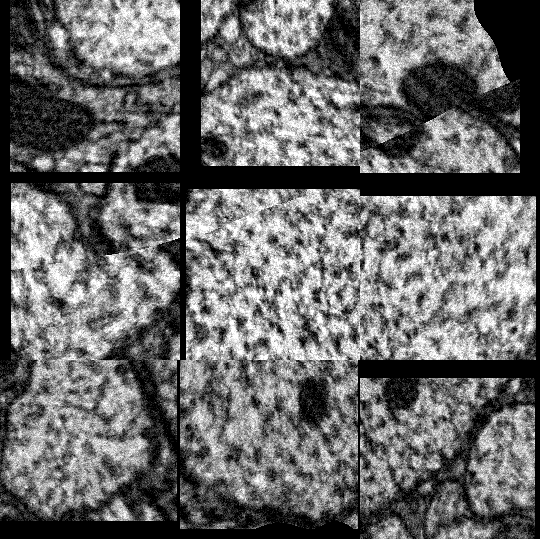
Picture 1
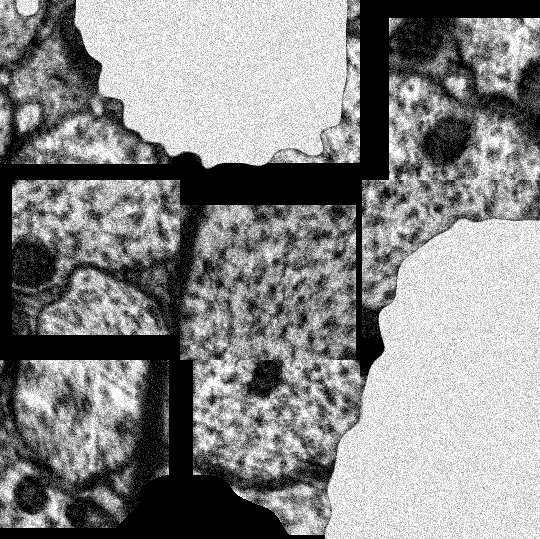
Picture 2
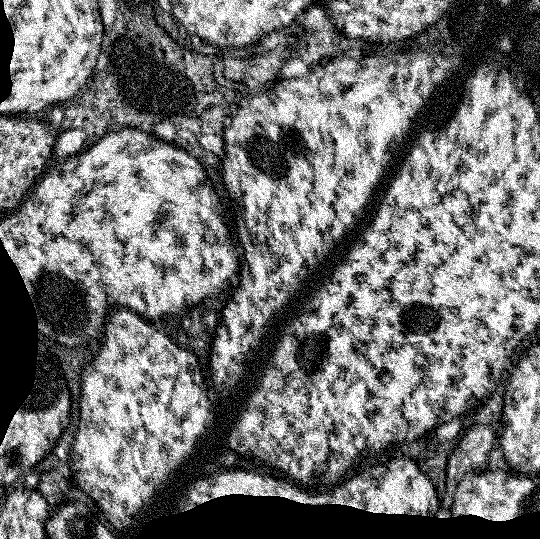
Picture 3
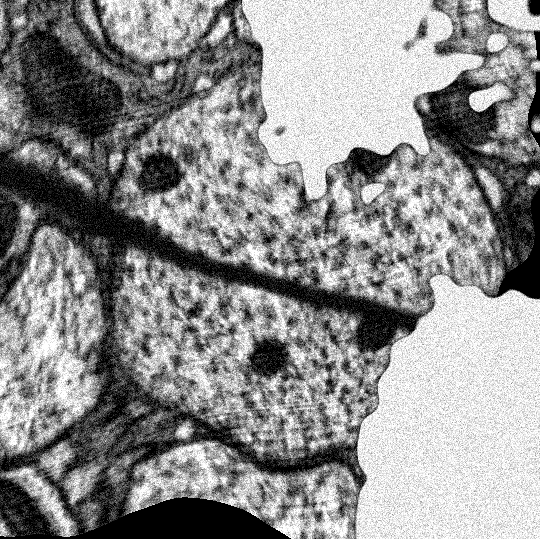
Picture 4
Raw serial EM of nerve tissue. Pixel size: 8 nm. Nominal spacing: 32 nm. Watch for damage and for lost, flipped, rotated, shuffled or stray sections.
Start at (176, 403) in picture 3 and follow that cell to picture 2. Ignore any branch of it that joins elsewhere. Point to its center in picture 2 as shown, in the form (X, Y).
(90, 376)

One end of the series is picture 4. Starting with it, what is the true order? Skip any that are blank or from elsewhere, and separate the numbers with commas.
4, 2, 1, 3

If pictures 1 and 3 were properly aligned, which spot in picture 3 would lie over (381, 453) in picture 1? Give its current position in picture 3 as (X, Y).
(390, 383)

